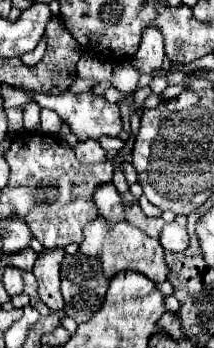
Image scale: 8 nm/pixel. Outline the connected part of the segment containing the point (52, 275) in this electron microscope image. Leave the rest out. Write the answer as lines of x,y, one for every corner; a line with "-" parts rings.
61,247
43,249
33,265
33,275
37,277
39,295
43,303
53,311
59,311
61,317
65,315
63,297
61,297
61,277
59,277
59,267
63,257
65,257
65,251

